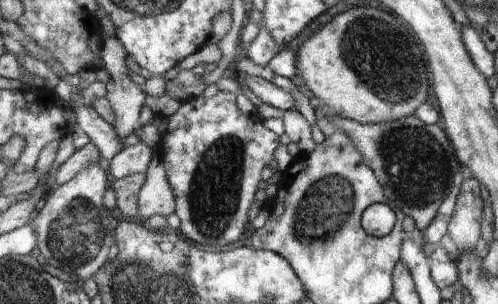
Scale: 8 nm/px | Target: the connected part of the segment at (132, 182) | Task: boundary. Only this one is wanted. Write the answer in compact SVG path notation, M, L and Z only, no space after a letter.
M135 174L111 181L116 206L127 220L138 218L138 194L147 180L146 174Z

